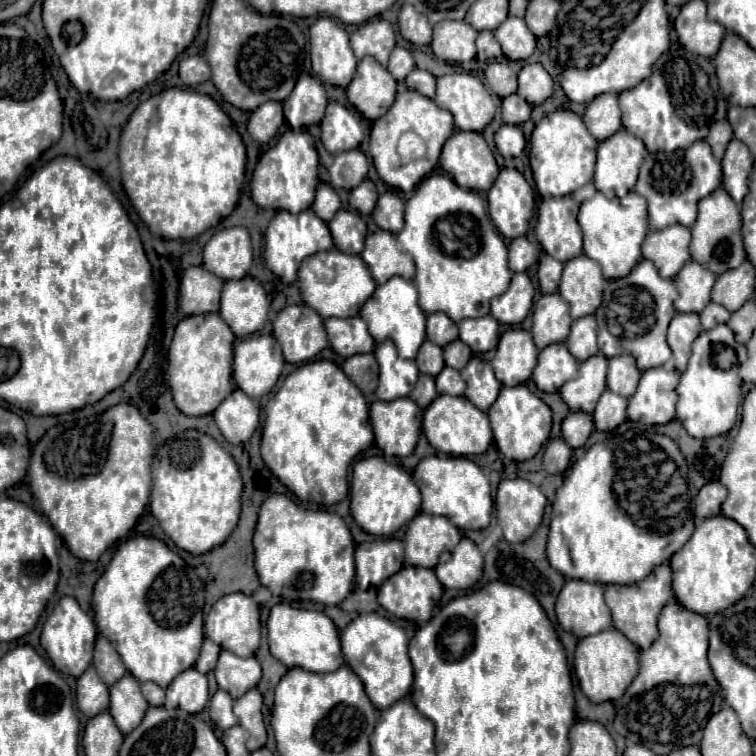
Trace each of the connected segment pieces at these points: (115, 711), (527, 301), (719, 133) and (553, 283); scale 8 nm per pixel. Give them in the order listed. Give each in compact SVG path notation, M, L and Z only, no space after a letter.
M125 675L111 687L111 715L123 735L131 733L139 723L149 703L141 695L141 683L133 675Z
M515 273L509 289L491 301L491 315L505 325L521 323L533 307L533 283L527 273Z
M719 121L719 123L715 123L715 125L711 127L711 131L709 131L709 135L707 135L705 141L711 145L713 155L715 155L717 159L723 159L723 153L725 153L727 143L729 143L731 139L733 139L733 129L731 129L729 121Z
M547 253L541 255L537 277L539 277L539 285L541 285L543 293L557 293L559 279L561 279L561 269L563 269L561 261L549 257Z

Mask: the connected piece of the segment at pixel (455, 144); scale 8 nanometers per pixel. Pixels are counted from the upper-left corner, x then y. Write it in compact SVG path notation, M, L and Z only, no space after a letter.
M455 131L445 141L439 165L463 189L489 191L499 167L481 133Z

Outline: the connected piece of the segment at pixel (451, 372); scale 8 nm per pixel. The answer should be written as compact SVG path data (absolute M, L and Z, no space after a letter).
M445 367L437 377L437 391L439 393L449 393L449 395L463 395L465 391L465 381L461 379L457 369L449 369Z

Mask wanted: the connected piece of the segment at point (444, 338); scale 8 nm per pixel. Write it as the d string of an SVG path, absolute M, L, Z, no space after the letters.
M445 313L427 315L427 339L439 347L449 345L457 339L457 323L453 323Z

